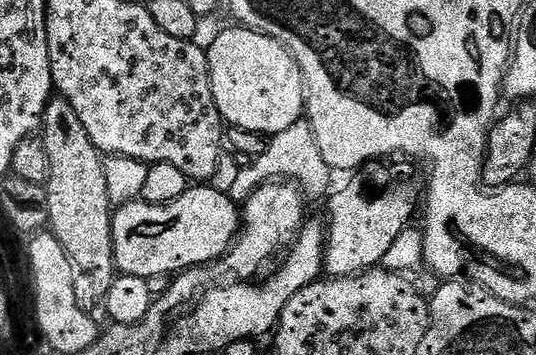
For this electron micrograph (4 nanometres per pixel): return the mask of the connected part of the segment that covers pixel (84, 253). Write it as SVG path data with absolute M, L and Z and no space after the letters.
M55 95L47 105L43 116L41 136L45 143L45 151L49 151L49 179L46 183L47 198L49 199L49 211L47 219L50 232L59 240L61 247L65 247L67 254L71 256L71 263L80 274L87 276L87 281L99 292L106 295L109 287L117 276L115 267L115 248L113 247L113 231L111 230L111 218L113 206L109 199L109 187L107 185L108 166L103 166L104 154L89 139L89 131L85 131L81 118L73 109L73 103L69 99Z

